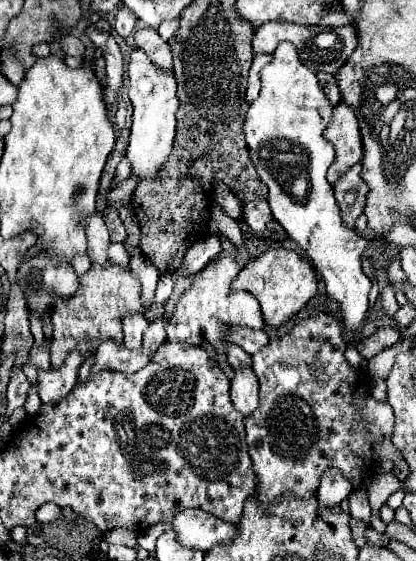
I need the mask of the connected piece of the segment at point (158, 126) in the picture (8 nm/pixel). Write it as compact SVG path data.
M135 48L129 56L129 100L133 104L133 126L127 148L127 160L131 162L131 176L141 180L157 178L159 170L167 164L175 138L175 112L177 112L177 84L171 72L159 72L141 48Z

